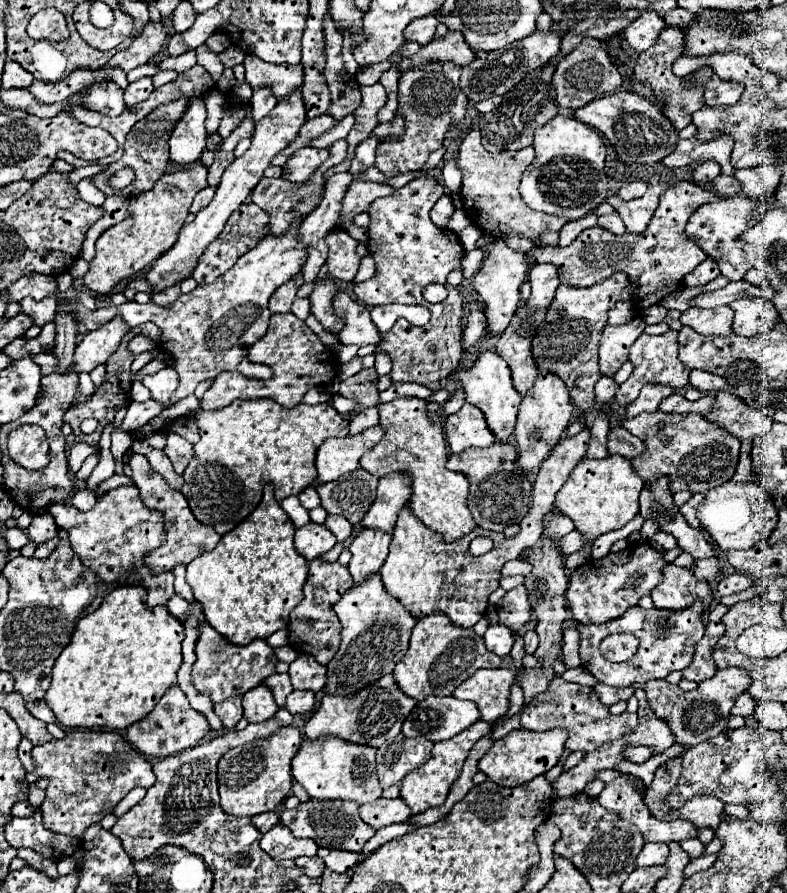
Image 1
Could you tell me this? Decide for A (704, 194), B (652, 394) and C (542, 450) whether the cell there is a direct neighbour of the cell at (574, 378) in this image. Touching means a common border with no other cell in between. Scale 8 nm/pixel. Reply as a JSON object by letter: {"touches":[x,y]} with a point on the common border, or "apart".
{"A":{"touches":[598,281]},"B":"apart","C":{"touches":[563,383]}}

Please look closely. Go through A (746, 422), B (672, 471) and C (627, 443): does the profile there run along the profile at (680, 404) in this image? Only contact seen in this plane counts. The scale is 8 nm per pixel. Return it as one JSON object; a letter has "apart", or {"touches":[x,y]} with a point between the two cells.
{"A":{"touches":[711,406]},"B":{"touches":[680,413]},"C":"apart"}

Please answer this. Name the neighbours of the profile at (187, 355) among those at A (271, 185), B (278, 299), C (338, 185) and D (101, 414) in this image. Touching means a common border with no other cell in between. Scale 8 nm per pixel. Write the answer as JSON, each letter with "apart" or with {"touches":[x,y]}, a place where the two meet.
{"A":{"touches":[287,230]},"B":{"touches":[274,291]},"C":{"touches":[304,244]},"D":{"touches":[152,322]}}

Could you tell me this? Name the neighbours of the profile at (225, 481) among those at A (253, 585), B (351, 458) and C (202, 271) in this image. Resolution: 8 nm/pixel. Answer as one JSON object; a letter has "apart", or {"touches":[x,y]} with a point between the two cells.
{"A":{"touches":[257,505]},"B":{"touches":[317,450]},"C":"apart"}

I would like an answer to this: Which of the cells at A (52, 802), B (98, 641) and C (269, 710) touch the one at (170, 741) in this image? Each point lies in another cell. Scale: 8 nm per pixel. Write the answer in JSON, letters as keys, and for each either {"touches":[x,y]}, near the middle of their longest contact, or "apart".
{"A":{"touches":[137,750]},"B":{"touches":[154,707]},"C":"apart"}

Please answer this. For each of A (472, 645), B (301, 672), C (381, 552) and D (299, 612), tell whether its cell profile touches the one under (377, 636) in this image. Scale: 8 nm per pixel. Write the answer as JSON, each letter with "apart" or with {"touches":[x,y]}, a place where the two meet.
{"A":{"touches":[408,646]},"B":{"touches":[326,677]},"C":{"touches":[366,579]},"D":{"touches":[340,622]}}

